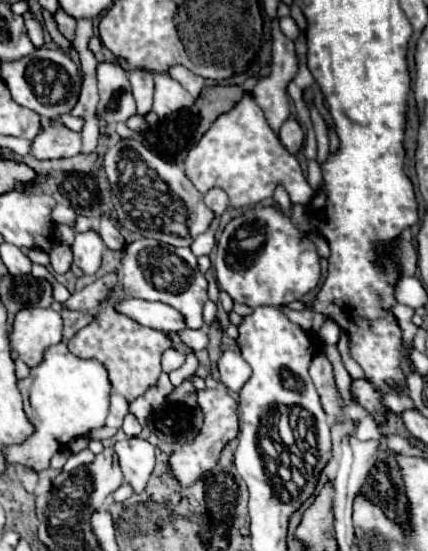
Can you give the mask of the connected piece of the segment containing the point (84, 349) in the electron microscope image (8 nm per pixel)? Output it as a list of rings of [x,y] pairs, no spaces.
[[[106,297],[106,301],[108,301],[106,311],[96,315],[88,327],[80,329],[68,341],[68,349],[82,359],[98,359],[108,369],[112,391],[124,395],[128,401],[134,401],[148,387],[152,387],[156,383],[158,375],[162,373],[160,357],[166,349],[172,347],[172,343],[166,337],[166,333],[148,329],[148,327],[132,321],[130,317],[116,313],[114,311],[114,303],[118,301],[116,297]]]

